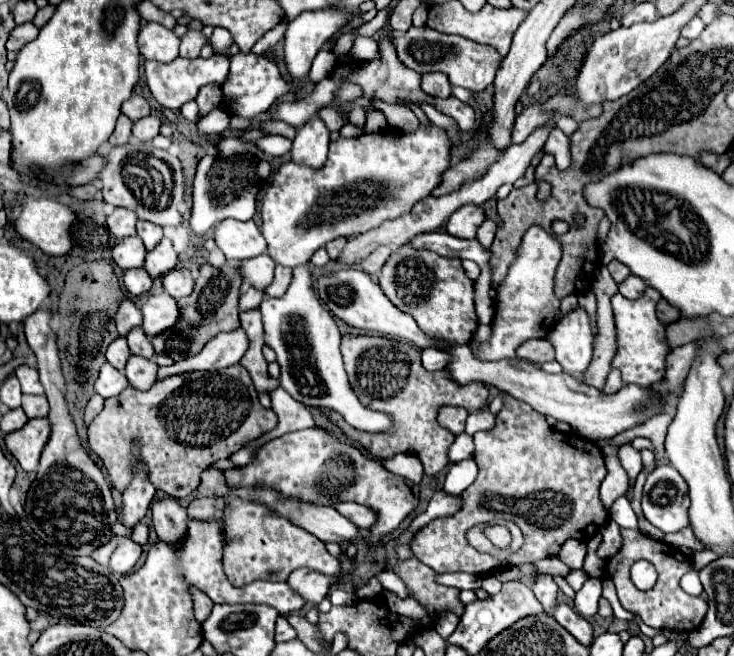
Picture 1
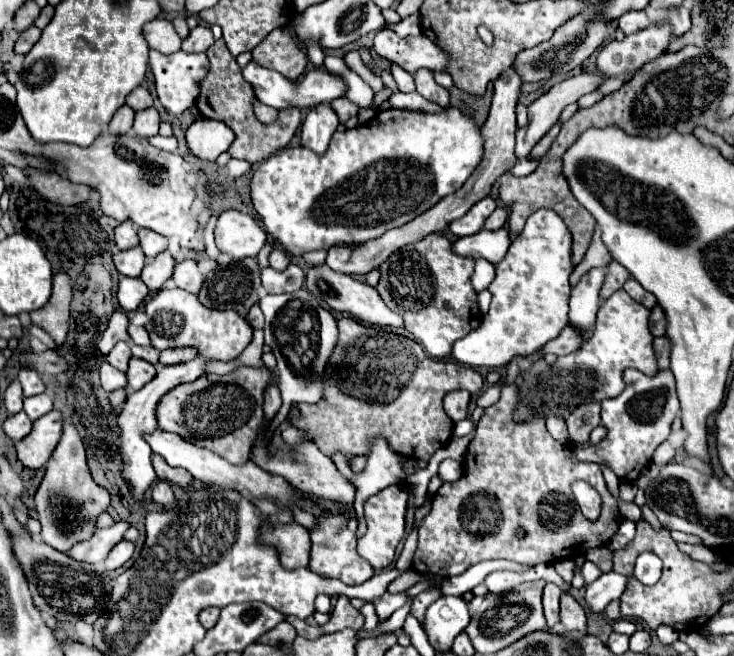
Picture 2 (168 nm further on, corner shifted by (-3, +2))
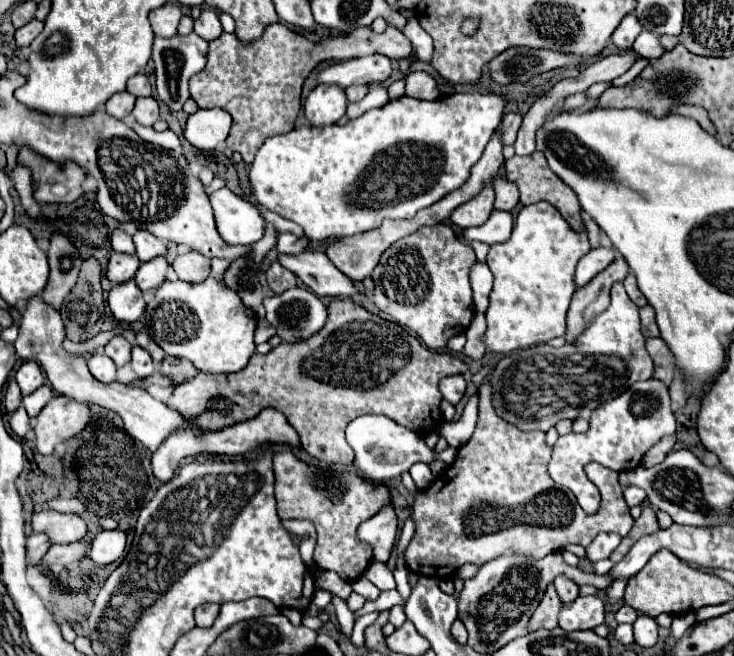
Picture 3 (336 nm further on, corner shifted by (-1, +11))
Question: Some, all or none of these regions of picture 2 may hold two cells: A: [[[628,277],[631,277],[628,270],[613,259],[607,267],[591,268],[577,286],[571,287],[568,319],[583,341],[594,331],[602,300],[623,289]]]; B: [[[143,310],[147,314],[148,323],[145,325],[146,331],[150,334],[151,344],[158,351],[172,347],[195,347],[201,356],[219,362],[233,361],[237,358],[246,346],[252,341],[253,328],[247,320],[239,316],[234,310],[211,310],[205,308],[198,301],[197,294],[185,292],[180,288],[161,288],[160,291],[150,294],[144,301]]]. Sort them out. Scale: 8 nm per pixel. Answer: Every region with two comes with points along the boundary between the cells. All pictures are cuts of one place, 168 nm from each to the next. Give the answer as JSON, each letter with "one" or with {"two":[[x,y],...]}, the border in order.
{"A":{"two":[[605,267],[604,279],[600,289],[600,297],[602,299]]},"B":"one"}

